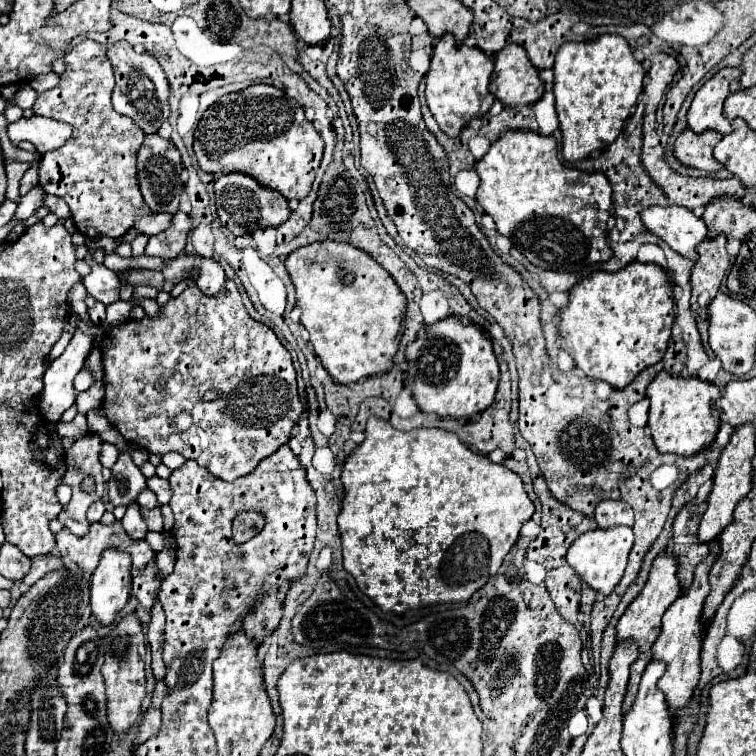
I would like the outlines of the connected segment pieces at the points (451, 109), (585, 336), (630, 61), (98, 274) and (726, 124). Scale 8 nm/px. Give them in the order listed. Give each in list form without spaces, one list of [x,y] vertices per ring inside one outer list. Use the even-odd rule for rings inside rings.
[[[442,36],[436,42],[432,66],[430,72],[426,74],[426,100],[438,126],[450,138],[456,138],[472,118],[486,114],[494,104],[496,98],[488,92],[492,70],[494,70],[492,60],[478,48],[456,44],[452,36]]]
[[[630,262],[628,266],[624,266],[622,270],[618,272],[594,272],[592,276],[588,278],[582,278],[572,290],[570,290],[570,302],[566,306],[566,310],[560,312],[560,336],[562,336],[562,350],[566,350],[574,362],[576,362],[576,368],[580,368],[586,376],[590,378],[596,378],[596,380],[604,380],[608,382],[612,388],[624,388],[628,386],[642,370],[646,370],[648,366],[656,364],[662,360],[664,352],[666,352],[666,346],[668,346],[668,340],[670,340],[670,330],[672,330],[672,324],[674,324],[674,292],[672,292],[672,284],[666,276],[666,272],[656,266],[656,264],[640,264],[640,262]]]
[[[604,34],[596,40],[562,44],[554,64],[554,96],[556,96],[556,112],[560,120],[560,130],[562,130],[562,154],[568,162],[584,160],[592,152],[606,148],[618,138],[626,118],[630,116],[630,108],[636,104],[642,92],[644,74],[646,72],[642,64],[632,56],[632,50],[622,36]]]
[[[92,262],[92,272],[84,276],[84,288],[90,296],[94,296],[102,304],[112,304],[118,300],[120,294],[120,278],[116,272],[106,268],[104,264]]]
[[[722,68],[696,92],[688,110],[688,126],[700,134],[704,130],[716,130],[730,134],[730,120],[722,114],[724,98],[730,94],[730,82],[740,78],[740,68]]]

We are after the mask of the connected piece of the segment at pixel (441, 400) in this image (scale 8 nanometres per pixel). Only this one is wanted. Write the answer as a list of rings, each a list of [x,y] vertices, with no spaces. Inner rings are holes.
[[[446,318],[432,326],[426,326],[418,338],[406,348],[408,358],[408,376],[412,378],[412,394],[422,412],[434,412],[438,416],[454,416],[454,418],[470,418],[472,414],[484,412],[494,402],[494,392],[498,386],[498,362],[492,352],[492,342],[486,334],[474,326],[462,326],[458,318]]]

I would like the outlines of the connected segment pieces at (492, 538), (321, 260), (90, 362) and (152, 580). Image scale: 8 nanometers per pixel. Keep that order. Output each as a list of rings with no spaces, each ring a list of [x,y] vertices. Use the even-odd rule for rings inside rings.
[[[368,418],[366,438],[356,450],[348,456],[342,470],[342,486],[344,486],[344,500],[342,500],[342,512],[338,514],[338,530],[342,536],[342,550],[344,550],[344,568],[354,576],[358,588],[372,598],[384,612],[396,612],[402,614],[410,608],[420,608],[428,604],[444,604],[444,602],[466,602],[478,588],[482,588],[492,576],[498,574],[498,568],[502,566],[502,560],[518,540],[520,528],[524,522],[528,522],[534,514],[534,504],[528,498],[524,484],[520,476],[512,470],[508,470],[502,464],[490,462],[488,456],[474,454],[466,444],[460,442],[460,438],[454,432],[448,432],[444,428],[418,428],[410,432],[400,432],[392,428],[382,418]]]
[[[322,240],[294,250],[286,258],[286,270],[296,288],[296,306],[302,310],[302,324],[310,332],[310,344],[320,356],[322,366],[340,384],[354,384],[360,378],[388,372],[400,346],[400,328],[406,312],[406,298],[394,278],[366,252],[352,244]]]
[[[92,348],[92,352],[86,356],[86,366],[94,376],[94,382],[102,382],[102,356],[98,348]]]
[[[154,560],[146,570],[142,570],[132,578],[132,594],[144,608],[150,608],[150,602],[158,594],[158,586],[160,586],[160,578],[156,576]]]

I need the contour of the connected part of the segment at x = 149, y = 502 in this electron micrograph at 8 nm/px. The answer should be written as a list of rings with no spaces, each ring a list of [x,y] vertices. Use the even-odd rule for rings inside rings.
[[[144,490],[140,496],[138,496],[138,504],[142,506],[142,508],[148,508],[148,510],[152,510],[152,508],[158,508],[160,504],[158,504],[158,500],[156,500],[156,494],[152,492],[152,490]]]

